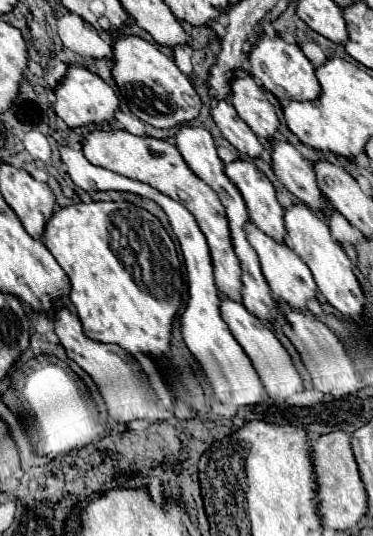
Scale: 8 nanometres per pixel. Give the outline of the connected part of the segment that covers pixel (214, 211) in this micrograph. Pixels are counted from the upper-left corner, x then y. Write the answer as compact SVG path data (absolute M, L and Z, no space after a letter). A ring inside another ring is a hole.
M92 130L86 134L86 138L82 142L82 152L84 152L86 160L94 166L100 166L100 168L118 172L122 176L146 182L174 200L178 194L182 204L194 214L200 230L204 232L204 236L208 240L210 258L212 258L212 266L214 266L214 280L216 280L218 290L222 294L226 294L228 298L240 302L240 264L238 264L238 258L232 248L230 228L228 228L224 206L222 206L220 198L216 196L216 192L186 166L184 158L180 156L180 152L174 144L170 144L166 140L150 138L150 136L136 136L126 130Z

